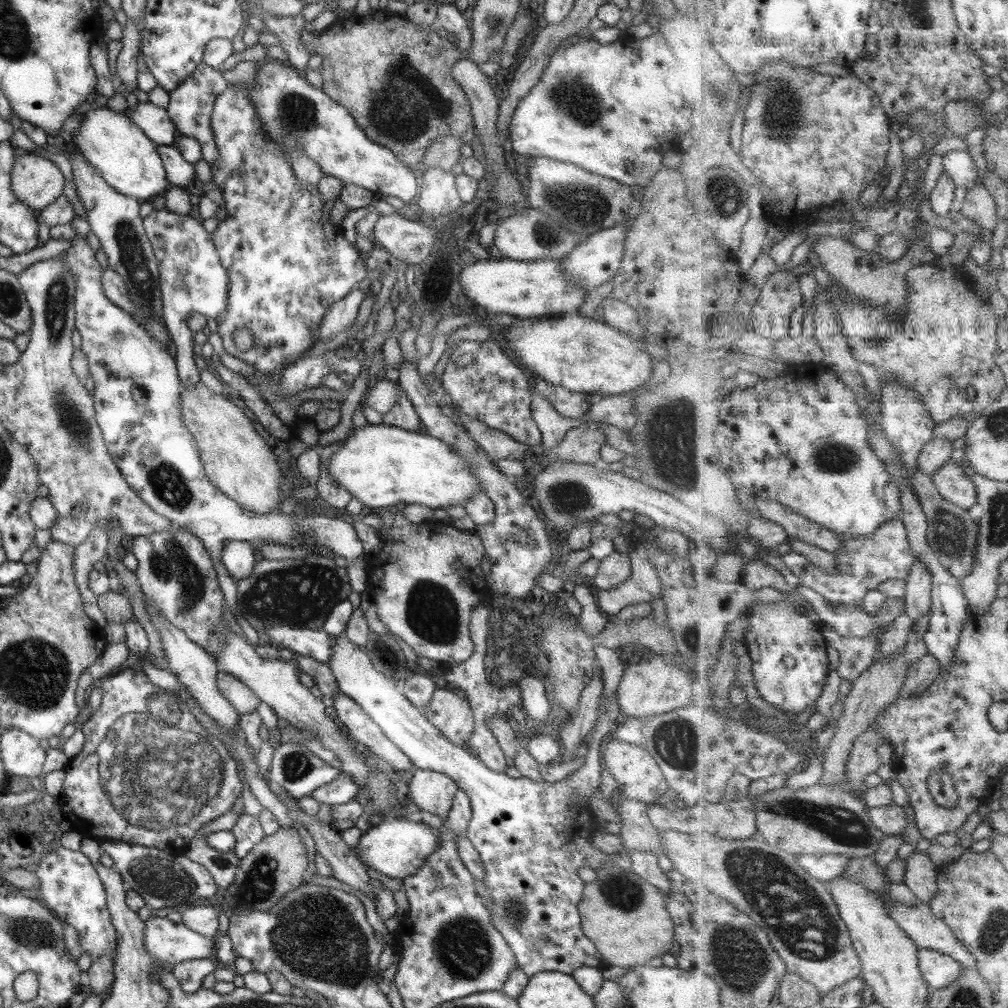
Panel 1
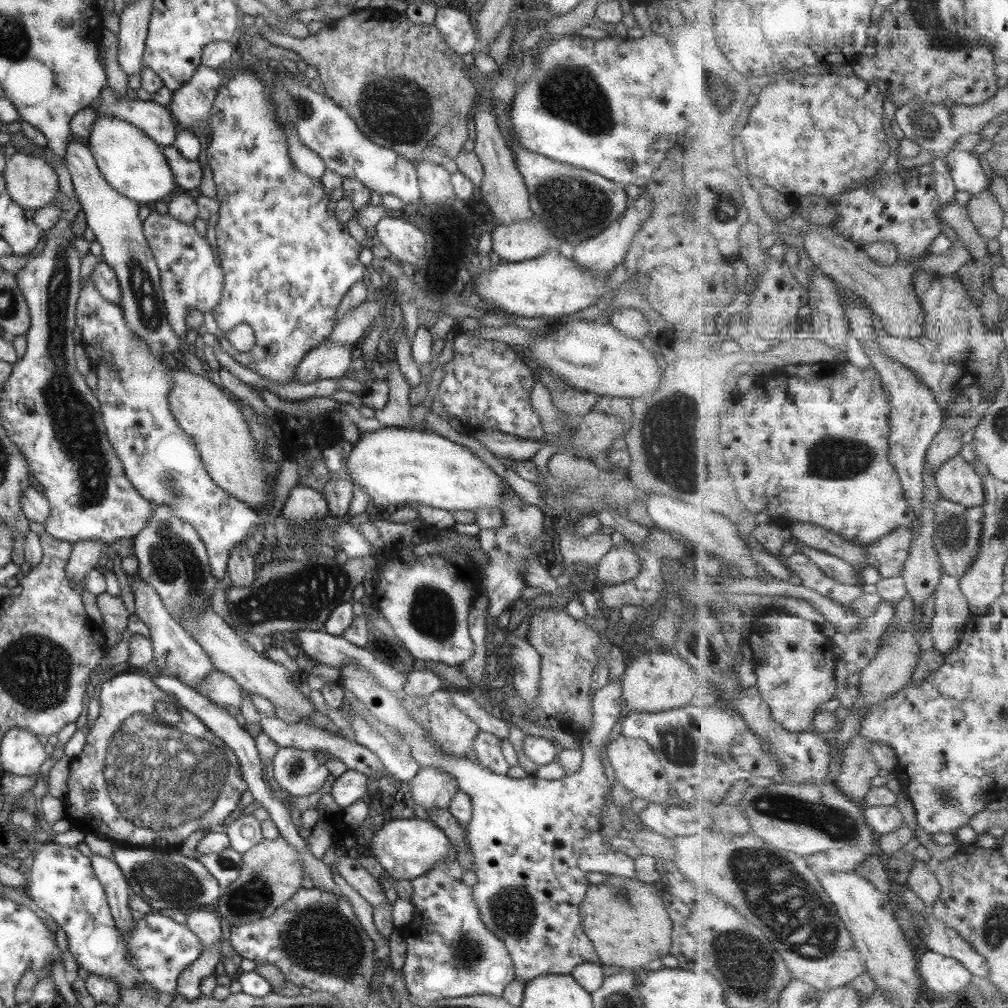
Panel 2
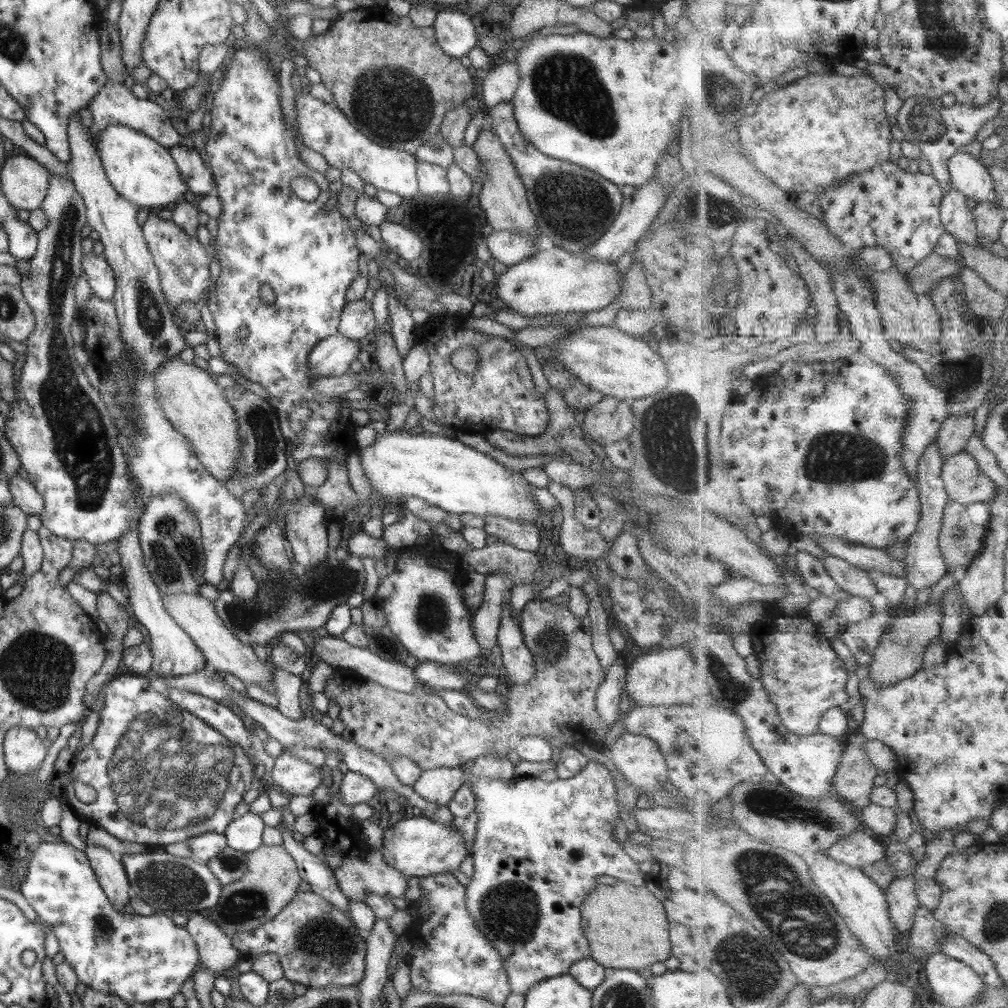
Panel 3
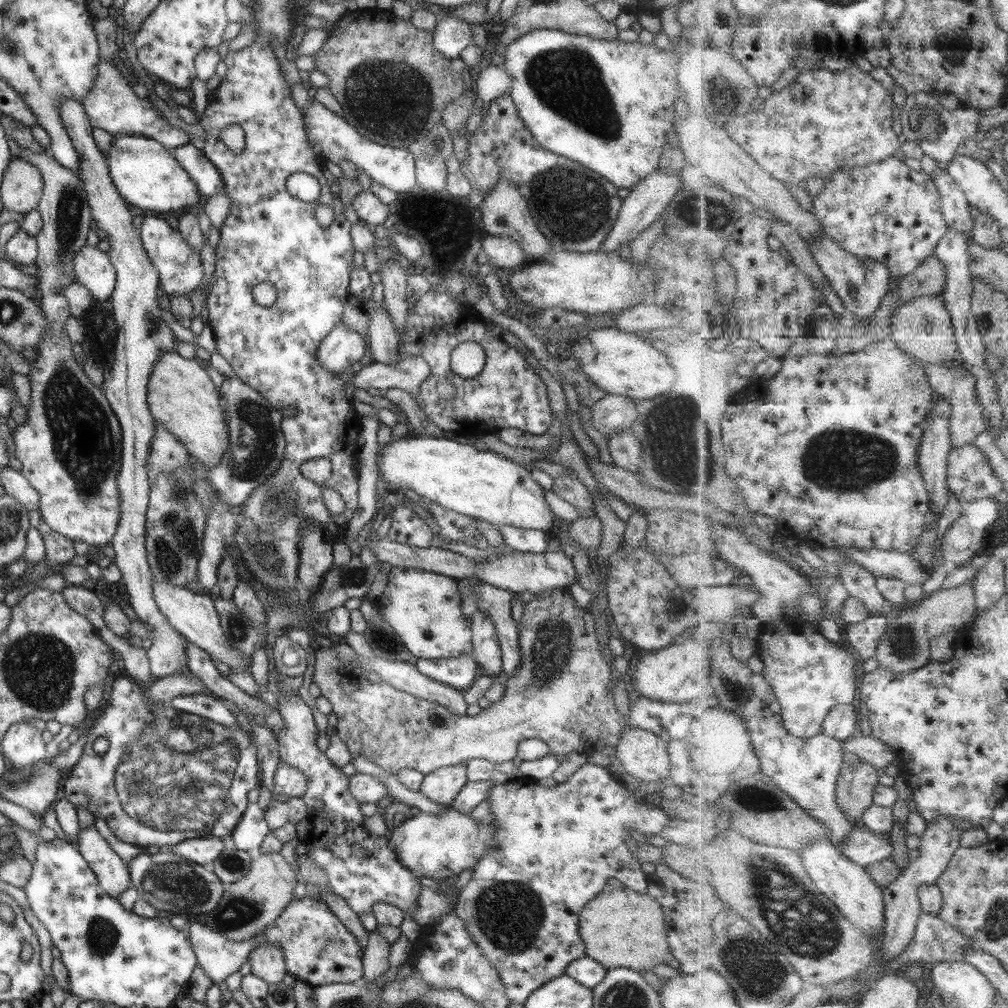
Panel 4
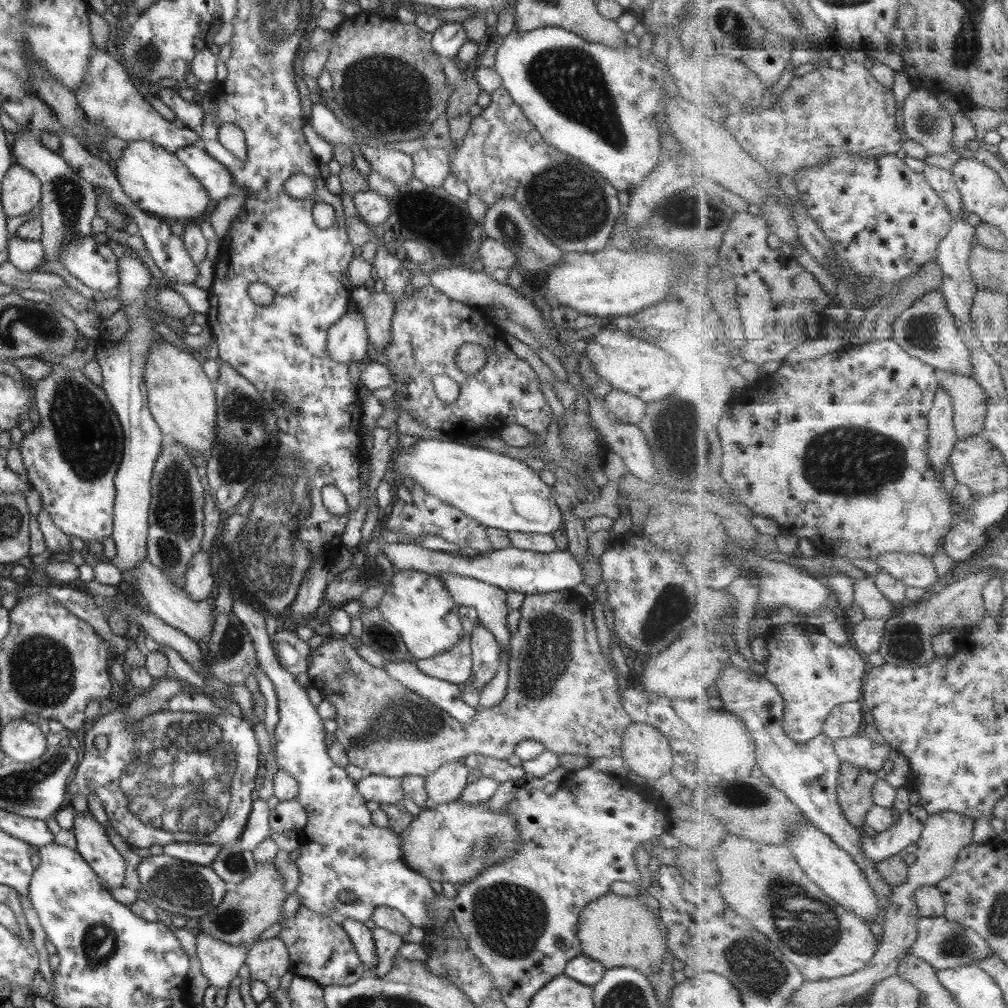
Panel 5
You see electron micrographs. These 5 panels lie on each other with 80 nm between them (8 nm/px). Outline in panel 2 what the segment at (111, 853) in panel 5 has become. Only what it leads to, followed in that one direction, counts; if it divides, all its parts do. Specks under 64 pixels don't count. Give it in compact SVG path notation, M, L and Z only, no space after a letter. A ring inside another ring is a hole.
M94 853L89 858L92 871L103 887L115 928L121 935L128 936L133 927L133 918L128 907L128 896L131 893L129 885L112 860Z

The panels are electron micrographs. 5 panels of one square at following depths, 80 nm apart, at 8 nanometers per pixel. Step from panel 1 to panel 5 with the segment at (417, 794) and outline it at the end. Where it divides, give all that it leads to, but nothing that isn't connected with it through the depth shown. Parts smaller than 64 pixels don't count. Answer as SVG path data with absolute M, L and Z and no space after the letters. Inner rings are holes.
M463 762L444 764L424 778L427 800L433 805L451 802L459 798L467 786L468 768Z

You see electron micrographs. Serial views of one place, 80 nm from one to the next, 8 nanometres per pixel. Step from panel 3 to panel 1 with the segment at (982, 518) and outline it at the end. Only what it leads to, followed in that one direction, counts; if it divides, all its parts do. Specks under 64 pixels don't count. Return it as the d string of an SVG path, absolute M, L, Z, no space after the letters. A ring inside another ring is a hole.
M922 471L914 475L912 482L913 489L919 495L923 510L926 512L927 522L929 522L929 546L951 575L961 580L965 579L973 573L975 556L978 553L980 508L977 506L976 508L965 509L945 500L939 493L933 477L925 475Z

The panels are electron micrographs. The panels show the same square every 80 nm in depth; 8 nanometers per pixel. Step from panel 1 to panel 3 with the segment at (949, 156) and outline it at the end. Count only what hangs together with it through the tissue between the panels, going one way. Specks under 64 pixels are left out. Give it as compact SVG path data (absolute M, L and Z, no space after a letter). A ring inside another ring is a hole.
M959 150L949 159L948 167L952 176L952 184L963 194L973 198L977 203L989 201L1004 212L998 191L995 190L995 179L990 169L981 161Z

